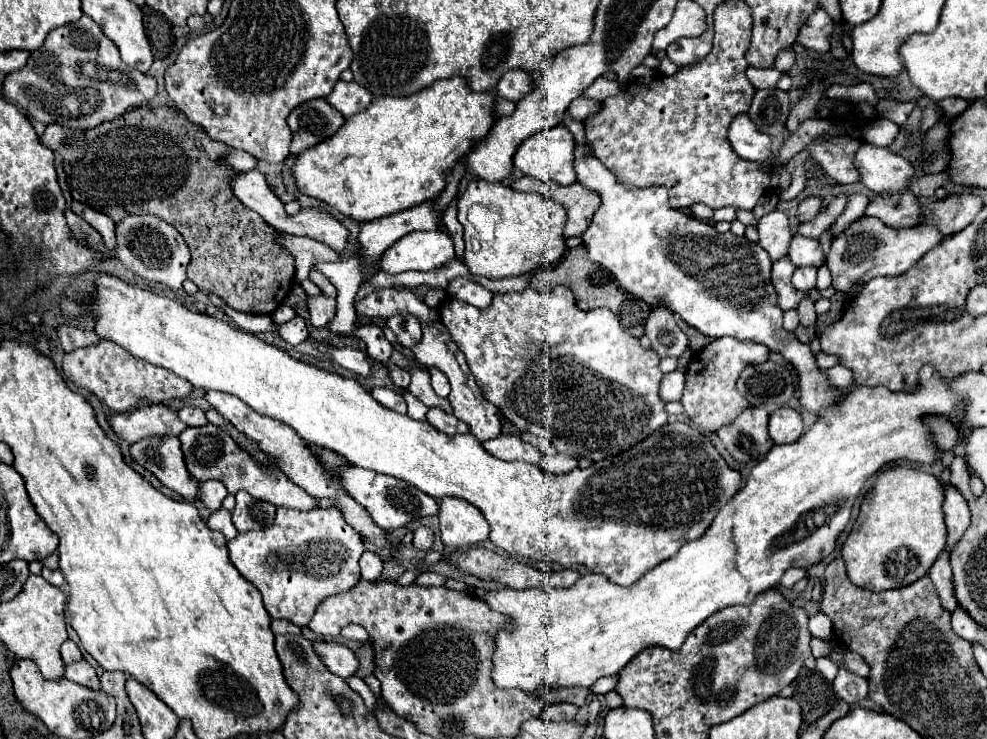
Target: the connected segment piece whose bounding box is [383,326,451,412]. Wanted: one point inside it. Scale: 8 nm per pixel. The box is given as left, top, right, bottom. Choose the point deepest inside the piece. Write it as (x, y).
(420, 386)

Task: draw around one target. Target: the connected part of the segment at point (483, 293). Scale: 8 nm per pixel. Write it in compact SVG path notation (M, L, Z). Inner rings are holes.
M457 278L453 280L449 286L447 286L447 292L451 298L457 298L457 300L463 300L475 308L487 308L493 300L493 294L485 288L481 288L479 284L471 282L471 280L465 280L465 278Z

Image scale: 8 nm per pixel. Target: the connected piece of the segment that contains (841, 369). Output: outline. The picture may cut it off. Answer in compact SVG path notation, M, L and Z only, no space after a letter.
M839 364L827 370L827 378L829 378L829 382L833 386L837 386L841 390L851 390L855 386L855 380L851 376L851 370L847 370L845 366L839 366Z

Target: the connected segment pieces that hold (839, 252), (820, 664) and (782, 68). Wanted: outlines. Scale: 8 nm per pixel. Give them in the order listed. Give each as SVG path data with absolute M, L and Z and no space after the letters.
M861 216L851 222L839 236L831 240L827 268L833 276L833 288L847 292L855 284L865 284L875 276L899 276L915 266L931 248L939 246L947 236L933 224L919 224L911 228L889 228L879 218Z
M819 658L817 662L815 662L815 668L827 678L827 680L833 680L835 678L835 674L837 674L837 664L833 662L833 660L829 660L829 658Z
M789 46L789 48L779 50L777 60L775 60L775 68L777 68L779 72L789 72L791 66L793 66L793 62L795 62L795 52L793 52L793 48Z

